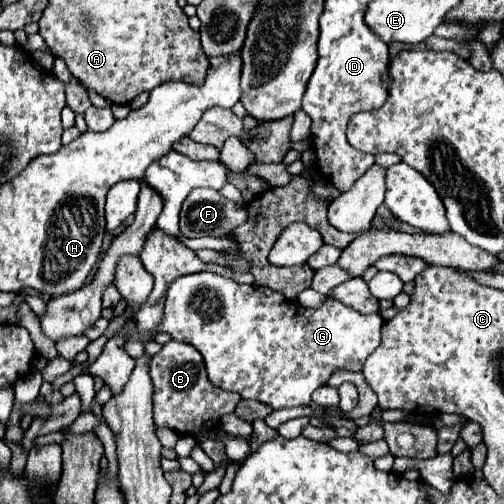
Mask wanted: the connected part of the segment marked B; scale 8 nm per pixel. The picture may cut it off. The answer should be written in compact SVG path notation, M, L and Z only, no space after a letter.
M169 341L153 355L149 363L149 375L153 381L153 419L157 427L173 429L181 435L193 435L197 431L217 431L221 417L233 413L241 401L239 393L231 393L211 385L201 353L187 343Z

